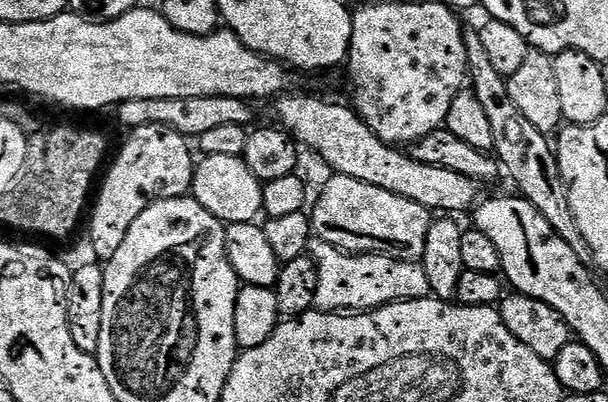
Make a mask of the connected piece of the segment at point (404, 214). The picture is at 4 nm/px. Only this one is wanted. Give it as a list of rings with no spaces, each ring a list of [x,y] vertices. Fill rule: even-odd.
[[[337,173],[320,189],[320,198],[310,209],[313,234],[345,253],[381,253],[403,261],[420,261],[428,251],[428,236],[434,217],[422,203],[402,199],[394,191],[382,191],[374,183],[350,179]]]

